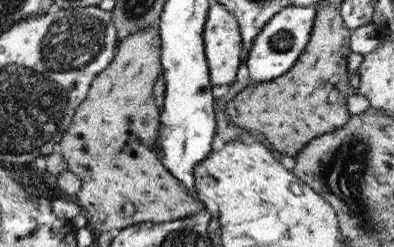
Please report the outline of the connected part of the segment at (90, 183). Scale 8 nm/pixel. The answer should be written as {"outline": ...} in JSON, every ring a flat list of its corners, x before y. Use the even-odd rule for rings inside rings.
{"outline":[[156,25,142,29,120,41,117,54,112,64,101,74,98,74,89,89,88,96,76,110,69,129,61,138,57,150,67,160,67,170,74,172,82,179,80,191,74,196,76,202,87,216,88,227,95,231,122,230,138,223,172,222,196,214,205,208,205,204,191,194,173,173,161,161,157,141,160,139,161,116,152,90,156,78,160,76,160,39],[132,202,136,206,136,213,131,216,122,215,124,205]]}

